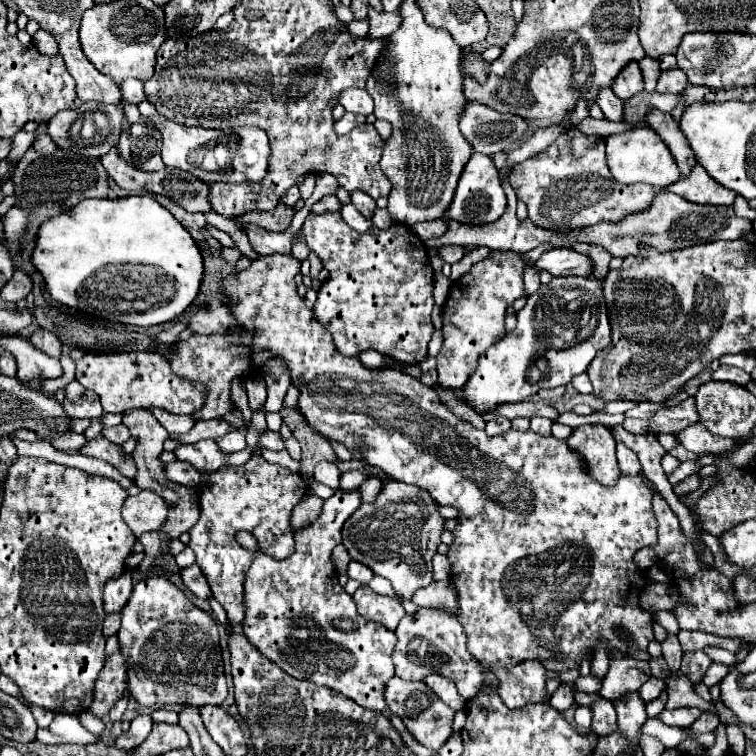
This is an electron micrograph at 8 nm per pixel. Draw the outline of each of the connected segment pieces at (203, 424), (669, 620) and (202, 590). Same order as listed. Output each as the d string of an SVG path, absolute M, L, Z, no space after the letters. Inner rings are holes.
M207 419L207 421L195 421L195 427L187 435L171 435L171 439L179 439L181 443L197 443L201 439L213 439L237 431L237 427L229 425L225 419Z
M663 609L663 611L655 613L655 617L653 617L653 619L655 619L659 625L663 625L669 633L673 633L673 635L677 635L677 633L679 633L679 625L677 625L677 619L675 619L673 611Z
M191 565L187 569L181 569L181 579L183 579L183 585L199 599L209 599L211 597L211 591L209 591L209 585L207 585L207 579L203 577L201 569L197 565Z

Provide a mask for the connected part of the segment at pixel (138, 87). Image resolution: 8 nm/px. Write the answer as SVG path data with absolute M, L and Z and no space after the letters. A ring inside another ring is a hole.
M123 81L121 101L119 101L117 107L115 105L105 105L101 101L87 101L77 109L67 109L67 111L61 111L55 117L51 117L49 123L47 123L47 133L53 137L53 141L61 149L71 149L71 151L77 151L79 155L101 159L103 155L107 155L119 143L125 105L137 105L143 99L145 99L145 93L143 93L143 83L141 81Z

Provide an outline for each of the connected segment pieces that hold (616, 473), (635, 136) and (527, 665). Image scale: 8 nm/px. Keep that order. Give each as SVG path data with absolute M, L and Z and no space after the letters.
M581 425L567 439L571 451L579 453L583 463L587 465L587 473L591 479L601 483L603 487L617 485L621 471L615 457L615 439L611 431L603 425Z
M635 127L635 129L623 131L623 133L609 135L605 139L605 143L607 143L609 171L619 183L631 185L631 183L643 181L643 183L649 183L657 189L663 189L679 179L679 167L675 165L663 139L651 127Z
M521 661L511 669L493 669L499 687L497 693L509 709L523 707L529 701L549 701L551 695L545 689L547 669L541 661Z

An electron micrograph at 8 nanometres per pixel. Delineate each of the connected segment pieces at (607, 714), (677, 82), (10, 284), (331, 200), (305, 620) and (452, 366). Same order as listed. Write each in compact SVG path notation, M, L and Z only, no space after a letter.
M575 693L575 703L585 705L593 711L593 725L591 731L597 735L609 735L617 729L617 715L613 709L613 703L609 699L603 699L599 693Z
M669 69L669 71L663 71L659 81L657 81L657 91L659 93L681 93L685 87L687 87L687 75L681 71L681 69Z
M15 269L13 277L11 277L11 279L5 283L5 287L1 289L1 297L3 297L5 301L17 303L17 301L25 299L25 297L31 293L31 289L33 289L31 277L29 277L25 271Z
M325 195L321 201L317 201L311 207L313 213L339 213L341 211L341 203L335 195Z
M337 489L333 497L323 503L323 511L319 519L309 525L309 529L301 529L295 533L295 553L287 559L273 559L259 551L257 539L249 531L237 533L237 543L253 555L253 563L245 577L245 621L243 631L247 639L275 665L279 665L285 673L297 679L309 679L317 685L335 689L345 697L353 699L365 709L383 711L383 685L389 677L395 675L395 665L391 661L393 647L397 637L393 631L383 629L383 625L375 625L365 617L359 617L355 603L349 593L339 585L337 571L331 563L331 551L341 543L341 527L347 517L361 505L361 491Z
M491 251L491 257L475 263L451 285L449 299L443 307L443 347L437 355L439 383L447 389L461 389L475 373L479 357L505 337L505 313L515 299L525 295L523 261L513 251Z

